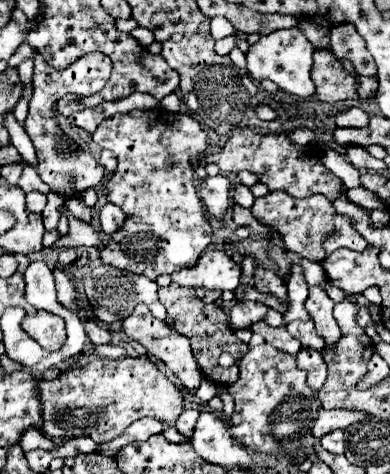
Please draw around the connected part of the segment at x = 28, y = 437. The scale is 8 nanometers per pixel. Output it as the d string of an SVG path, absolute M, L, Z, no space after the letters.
M28 428L20 438L20 446L22 446L24 452L34 450L34 448L48 450L48 448L54 448L54 442L50 438L46 438L42 432L38 432L36 428Z

